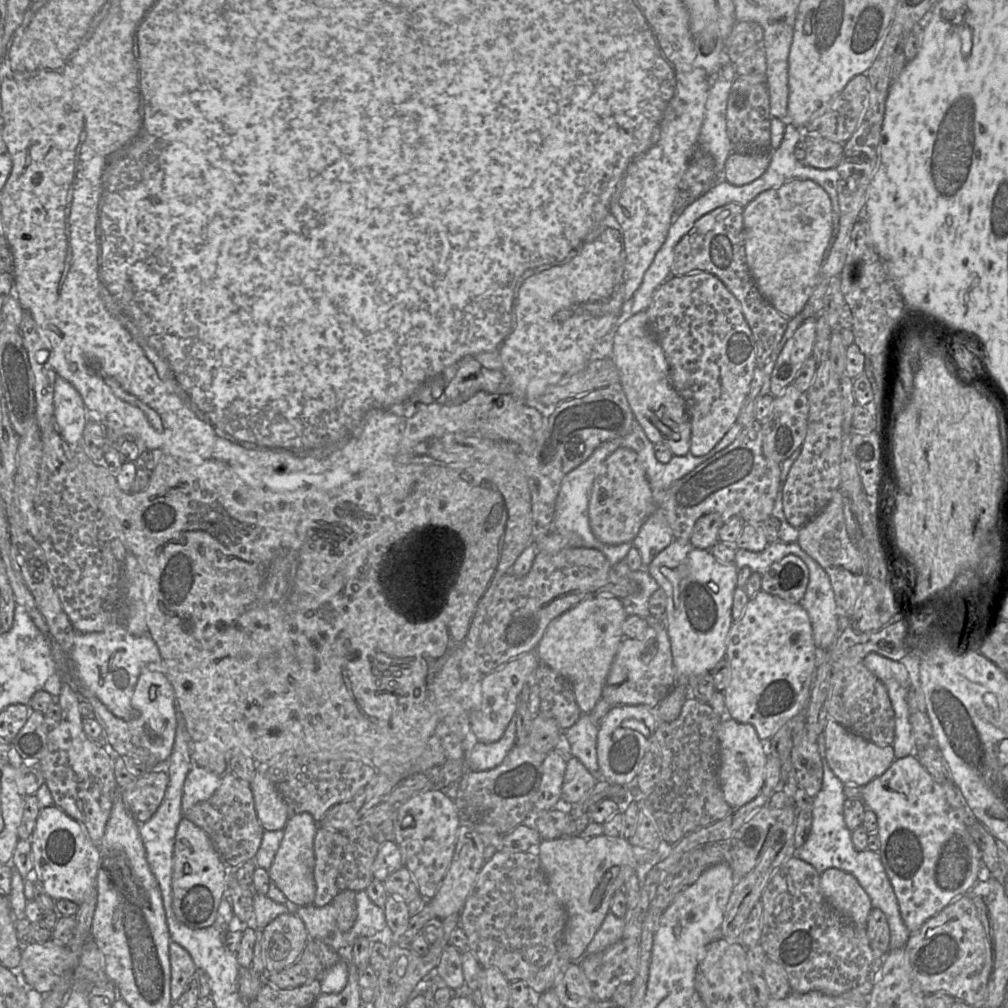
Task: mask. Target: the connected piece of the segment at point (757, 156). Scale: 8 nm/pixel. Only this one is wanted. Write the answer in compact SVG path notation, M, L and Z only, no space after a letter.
M771 151L766 153L732 152L726 160L722 178L732 185L742 186L761 177L771 162Z

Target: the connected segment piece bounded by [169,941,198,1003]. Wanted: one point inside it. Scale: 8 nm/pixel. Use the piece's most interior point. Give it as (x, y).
(182, 966)

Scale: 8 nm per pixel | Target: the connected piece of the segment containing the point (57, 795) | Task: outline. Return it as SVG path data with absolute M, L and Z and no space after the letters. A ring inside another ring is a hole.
M63 672L61 691L56 701L61 708L61 719L58 725L49 729L46 754L39 765L51 793L53 805L78 821L87 831L92 843L99 847L113 802L119 794L113 771L113 758L104 747L95 744L84 732L83 717L79 711L80 697L71 683L68 672Z

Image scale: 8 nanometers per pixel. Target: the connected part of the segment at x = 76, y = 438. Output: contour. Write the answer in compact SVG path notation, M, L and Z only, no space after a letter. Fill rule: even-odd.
M60 376L55 383L54 420L57 431L68 444L82 445L88 411L77 389Z

